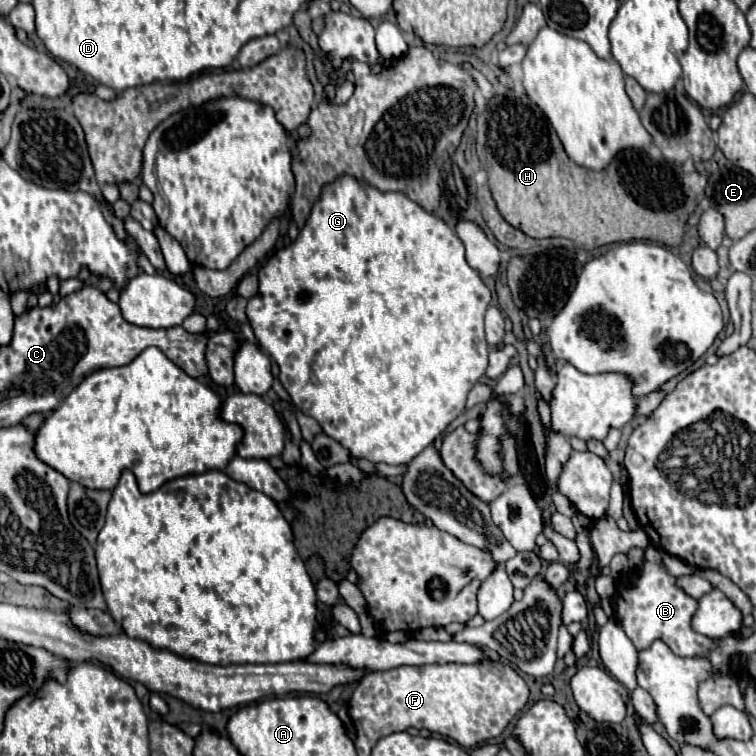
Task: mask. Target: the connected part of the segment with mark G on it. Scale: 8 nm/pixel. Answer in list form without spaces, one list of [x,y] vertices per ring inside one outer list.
[[[341,175],[339,179],[327,183],[321,189],[321,195],[311,207],[305,227],[299,231],[297,239],[289,247],[273,253],[259,269],[259,291],[255,297],[249,299],[247,319],[253,327],[259,347],[269,353],[279,365],[279,381],[287,389],[295,407],[299,407],[305,415],[317,419],[323,431],[335,441],[339,441],[345,449],[349,449],[353,457],[363,457],[371,463],[405,465],[417,453],[421,453],[421,449],[431,445],[457,415],[463,413],[467,393],[485,373],[489,351],[483,333],[483,315],[489,307],[489,301],[491,291],[481,281],[479,273],[469,267],[469,263],[465,261],[465,249],[461,239],[443,219],[425,211],[401,191],[383,193],[361,179]]]

